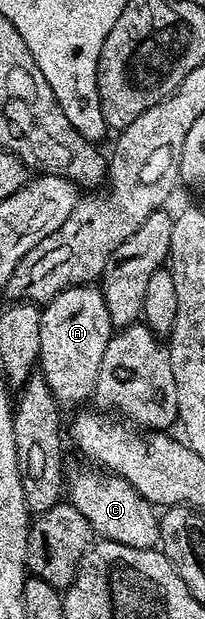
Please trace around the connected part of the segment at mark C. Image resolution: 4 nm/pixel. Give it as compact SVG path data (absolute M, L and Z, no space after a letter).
M94 466L78 468L68 476L68 503L76 506L92 526L95 537L115 540L133 548L154 548L159 543L159 513L122 476Z

